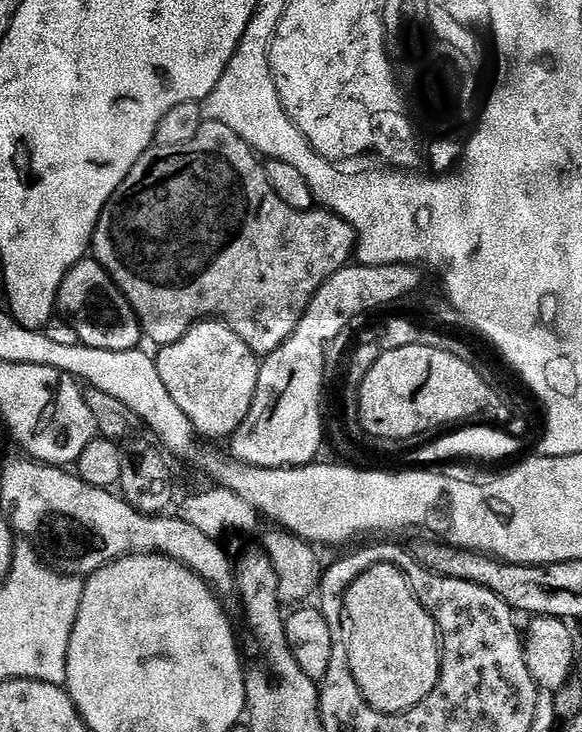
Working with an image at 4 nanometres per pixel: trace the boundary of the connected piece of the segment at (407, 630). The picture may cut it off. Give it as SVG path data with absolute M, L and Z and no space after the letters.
M392 564L369 565L354 583L342 594L348 620L350 670L360 696L376 712L396 715L408 712L437 686L441 670L441 647L439 632L432 615L417 600L408 579Z

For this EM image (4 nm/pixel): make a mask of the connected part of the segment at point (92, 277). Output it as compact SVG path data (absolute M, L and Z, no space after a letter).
M95 258L80 260L64 275L64 281L56 295L56 306L59 315L64 315L61 317L66 318L66 323L76 331L79 343L111 352L141 347L139 318L108 271Z

